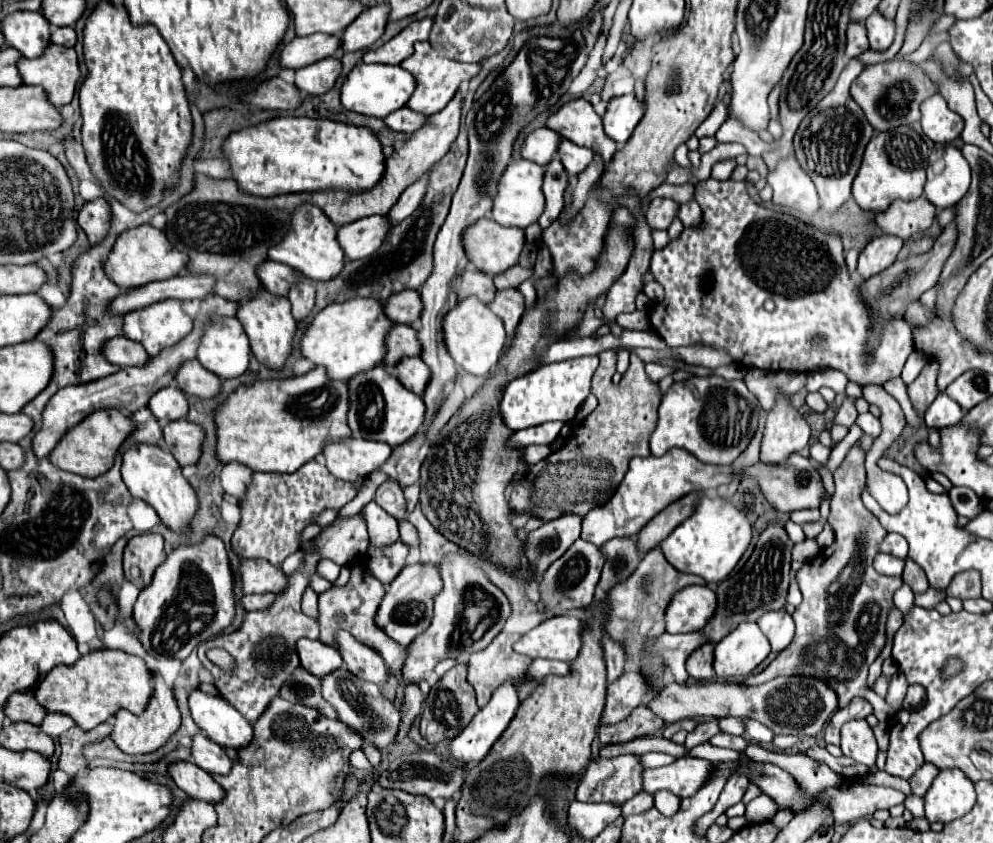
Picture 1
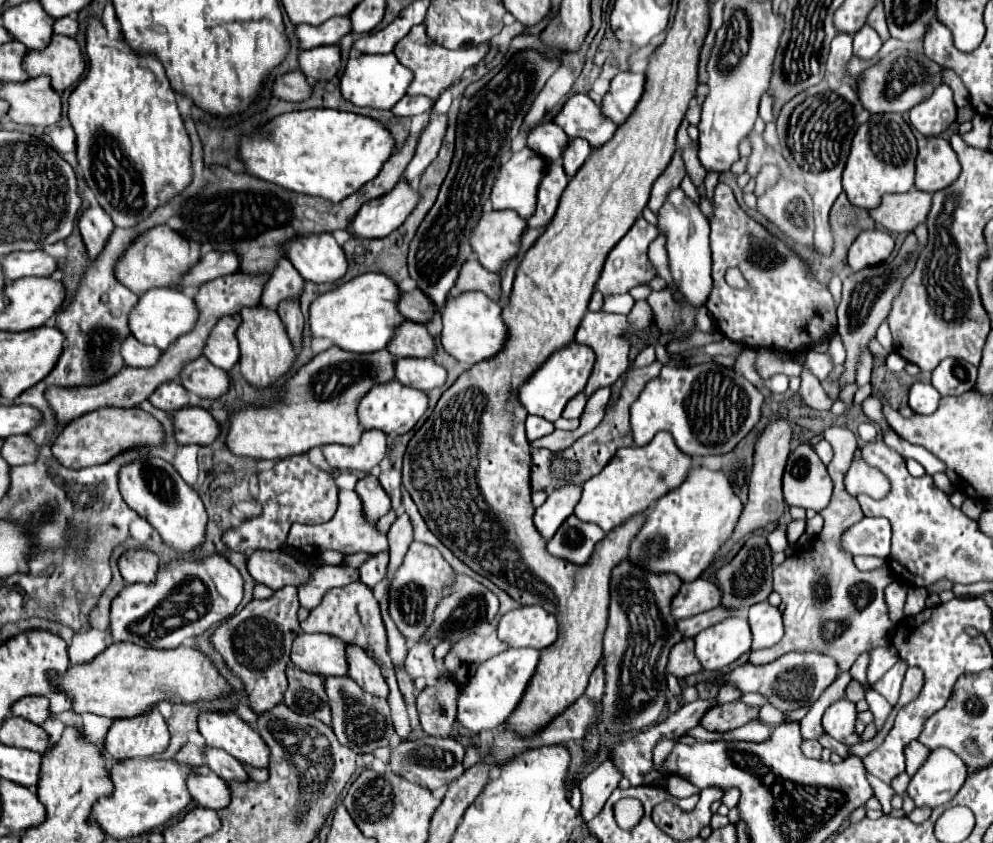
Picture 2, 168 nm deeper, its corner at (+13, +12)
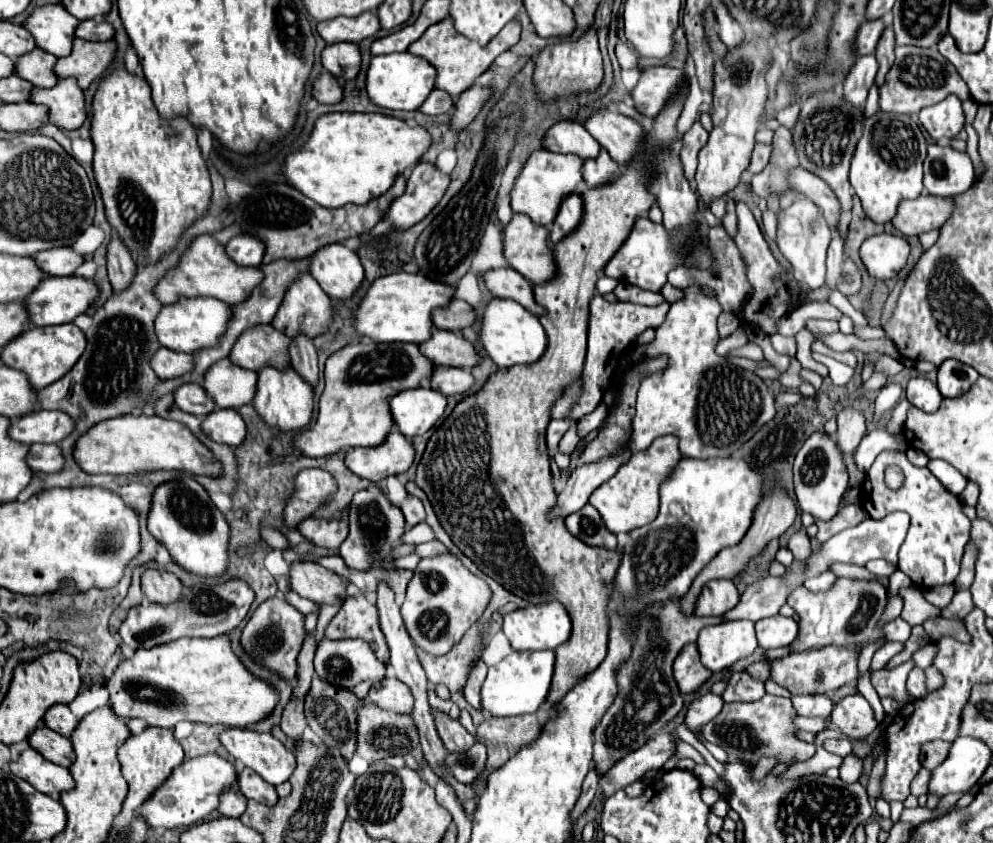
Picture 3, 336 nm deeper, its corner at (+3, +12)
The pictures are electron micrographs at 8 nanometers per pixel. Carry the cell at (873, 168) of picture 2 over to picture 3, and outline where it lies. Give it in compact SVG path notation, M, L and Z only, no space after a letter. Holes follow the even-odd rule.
M882 113L868 117L864 135L858 141L850 167L850 185L862 201L866 215L876 223L888 223L896 215L902 199L916 199L922 185L922 161L926 157L926 141L920 127L908 115Z

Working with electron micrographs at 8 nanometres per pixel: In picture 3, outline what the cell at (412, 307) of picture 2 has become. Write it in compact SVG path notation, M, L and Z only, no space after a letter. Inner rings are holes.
M452 299L448 307L440 307L432 311L432 323L438 329L446 329L446 331L462 331L464 327L474 323L474 311L472 307L462 301L462 299Z

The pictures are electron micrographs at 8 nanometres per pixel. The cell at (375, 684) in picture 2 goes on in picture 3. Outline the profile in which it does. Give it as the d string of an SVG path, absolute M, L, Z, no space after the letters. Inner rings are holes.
M386 675L380 685L372 685L372 693L368 693L368 701L374 701L382 709L410 713L412 711L412 693L408 685L398 681L396 677Z

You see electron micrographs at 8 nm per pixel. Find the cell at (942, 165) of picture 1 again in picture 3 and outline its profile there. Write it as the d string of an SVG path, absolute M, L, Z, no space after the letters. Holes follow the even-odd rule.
M930 145L928 147L928 157L924 159L924 187L930 195L938 197L954 197L964 193L974 181L974 169L968 153L956 151L950 145Z

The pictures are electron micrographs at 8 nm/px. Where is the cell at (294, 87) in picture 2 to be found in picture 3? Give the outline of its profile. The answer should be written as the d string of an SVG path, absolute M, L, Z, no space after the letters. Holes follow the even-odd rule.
M322 69L320 77L312 85L312 97L318 103L338 103L342 99L342 87L328 71Z

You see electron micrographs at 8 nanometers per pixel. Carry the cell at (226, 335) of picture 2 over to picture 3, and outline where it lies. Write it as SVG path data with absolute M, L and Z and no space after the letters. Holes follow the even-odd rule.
M256 325L254 329L246 329L234 343L228 359L242 367L258 371L266 365L276 365L282 369L288 365L290 337L268 325Z

